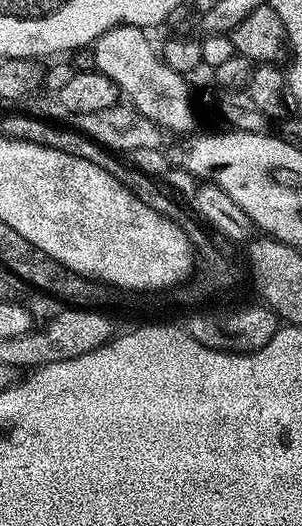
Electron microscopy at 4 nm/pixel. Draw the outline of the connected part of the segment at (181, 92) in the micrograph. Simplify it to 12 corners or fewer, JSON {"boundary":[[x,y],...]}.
{"boundary":[[144,28],[93,44],[95,69],[162,130],[197,125],[190,80]]}

